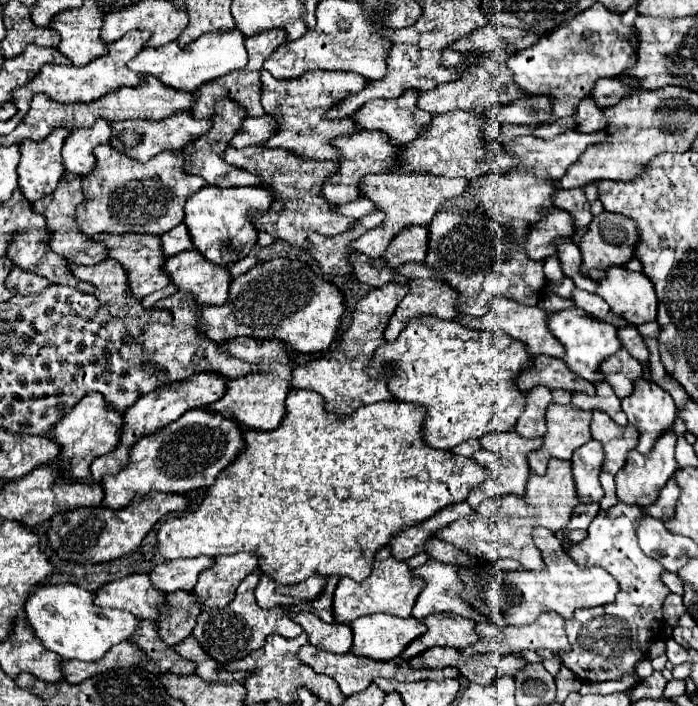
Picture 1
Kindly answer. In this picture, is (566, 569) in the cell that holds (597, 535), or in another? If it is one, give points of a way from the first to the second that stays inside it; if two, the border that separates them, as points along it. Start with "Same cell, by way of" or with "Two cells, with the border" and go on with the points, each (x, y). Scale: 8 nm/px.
Two cells, with the border (562, 543), (563, 553), (568, 555), (578, 565), (579, 569), (600, 567), (609, 572), (619, 584), (620, 591), (618, 594)

